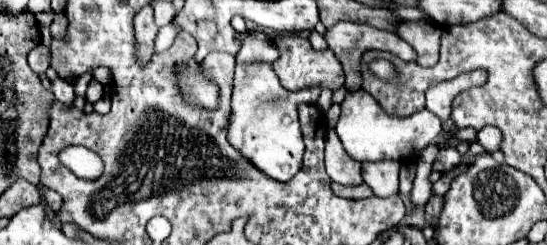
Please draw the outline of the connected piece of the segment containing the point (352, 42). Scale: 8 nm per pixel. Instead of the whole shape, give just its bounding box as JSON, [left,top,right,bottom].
[324,21,416,91]

